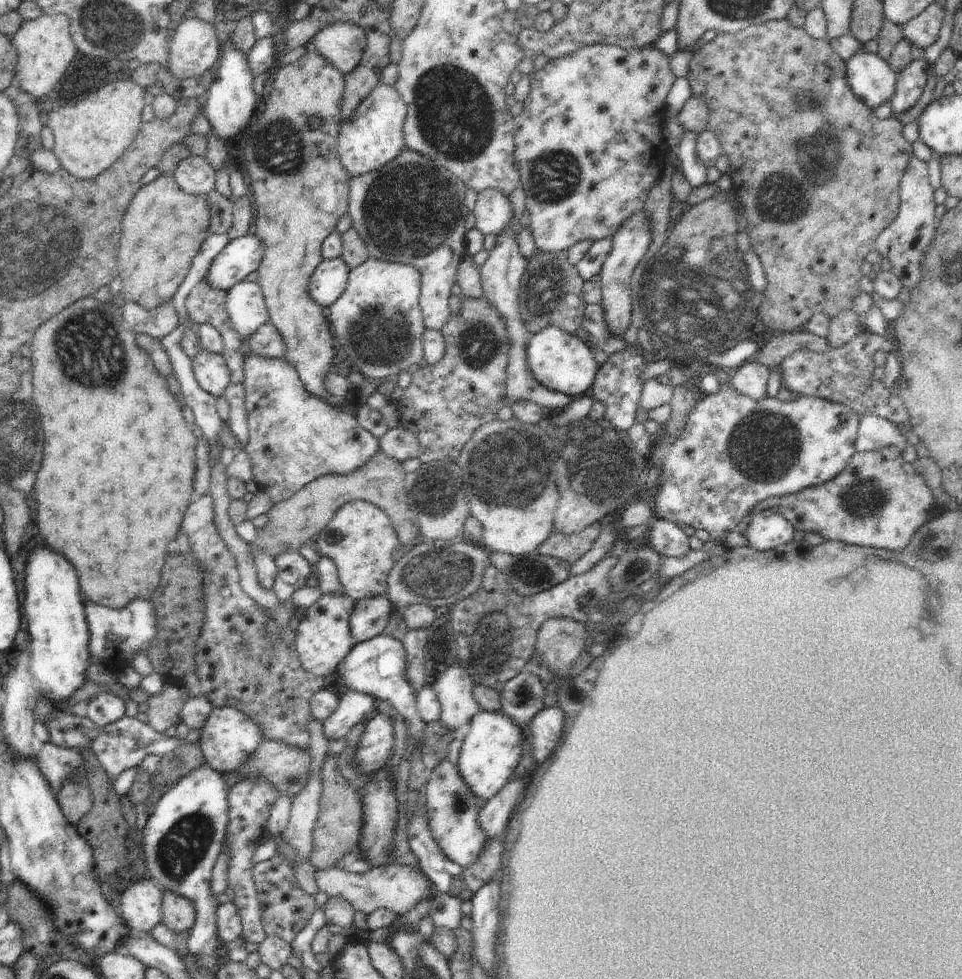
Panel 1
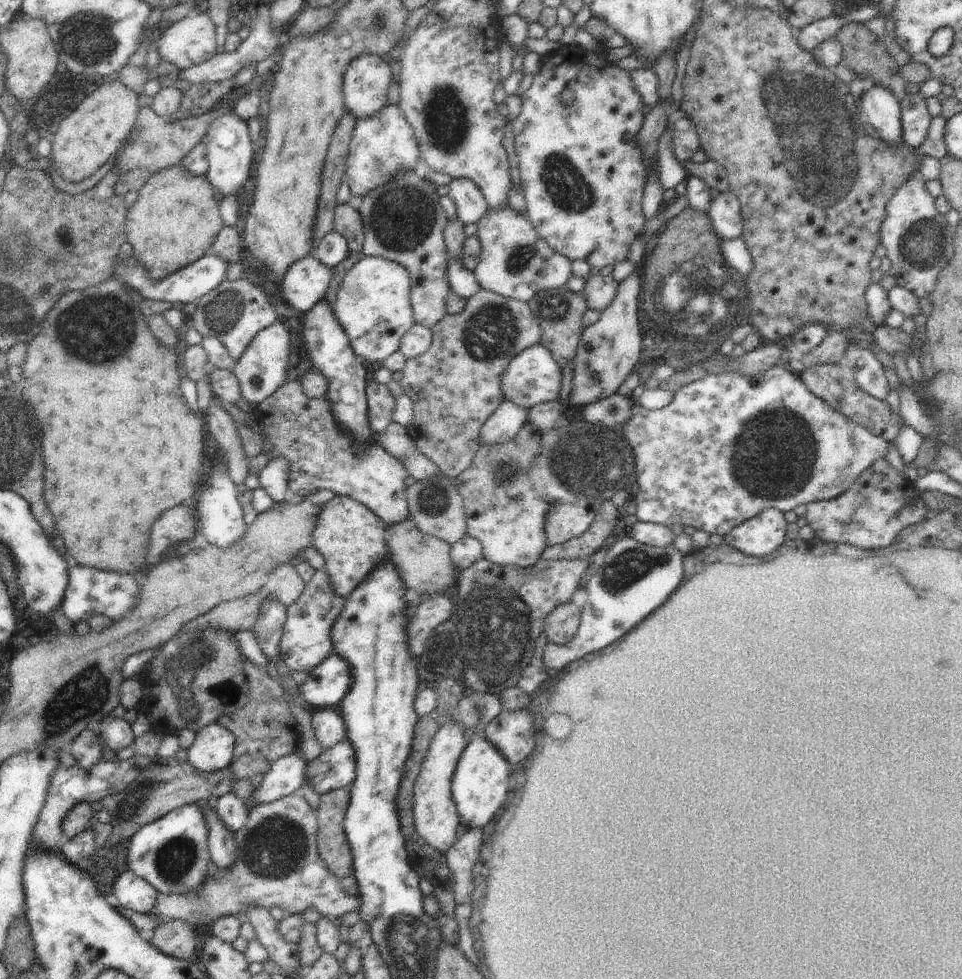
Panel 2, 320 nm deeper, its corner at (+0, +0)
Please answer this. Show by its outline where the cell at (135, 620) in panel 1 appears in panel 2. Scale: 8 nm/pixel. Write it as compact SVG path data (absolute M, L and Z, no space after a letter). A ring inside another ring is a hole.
M74 566L70 568L70 582L67 581L67 587L62 599L61 605L65 615L72 620L86 620L104 614L110 620L117 621L127 617L131 613L131 608L135 607L139 599L136 580L130 574L116 574L116 572L104 572L88 566Z

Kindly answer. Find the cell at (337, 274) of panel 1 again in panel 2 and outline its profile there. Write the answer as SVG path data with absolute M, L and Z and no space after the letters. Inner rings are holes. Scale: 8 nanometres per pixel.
M310 254L294 262L278 284L287 307L292 306L302 314L309 311L324 298L333 272L333 268L322 264Z

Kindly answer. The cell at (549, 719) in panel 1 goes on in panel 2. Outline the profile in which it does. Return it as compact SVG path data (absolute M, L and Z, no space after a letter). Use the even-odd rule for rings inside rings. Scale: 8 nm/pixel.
M526 708L501 712L483 728L482 734L513 767L519 767L535 749L533 721Z

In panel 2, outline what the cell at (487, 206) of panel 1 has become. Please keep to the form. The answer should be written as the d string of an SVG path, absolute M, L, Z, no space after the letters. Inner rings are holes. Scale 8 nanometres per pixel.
M467 178L452 179L448 188L450 191L447 195L454 201L457 218L464 225L477 223L484 216L489 206L475 182Z

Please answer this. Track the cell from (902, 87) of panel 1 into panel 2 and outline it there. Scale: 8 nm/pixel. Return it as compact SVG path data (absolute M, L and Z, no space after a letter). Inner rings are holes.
M907 94L900 103L903 142L918 150L926 140L932 116L928 112L925 96Z

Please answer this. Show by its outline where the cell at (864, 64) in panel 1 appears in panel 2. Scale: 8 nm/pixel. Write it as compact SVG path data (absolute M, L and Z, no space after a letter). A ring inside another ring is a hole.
M874 85L873 88L864 92L861 99L857 102L860 113L862 114L862 119L864 123L871 124L878 132L878 136L889 145L893 147L900 147L903 144L903 130L901 123L901 106L900 103L896 100L894 95L888 90L887 86Z

